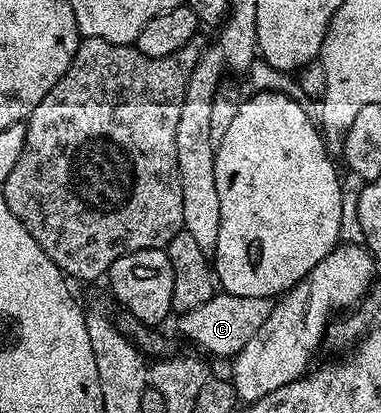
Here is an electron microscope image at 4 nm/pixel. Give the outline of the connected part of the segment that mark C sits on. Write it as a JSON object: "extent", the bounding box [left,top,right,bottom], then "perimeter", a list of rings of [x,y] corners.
{"extent":[176,292,275,360],"perimeter":[[[224,292],[214,293],[207,304],[195,308],[191,312],[176,315],[177,330],[183,337],[194,342],[211,354],[218,354],[226,360],[232,359],[263,328],[267,316],[271,316],[275,302],[273,298],[256,298],[255,296],[231,296]]]}

